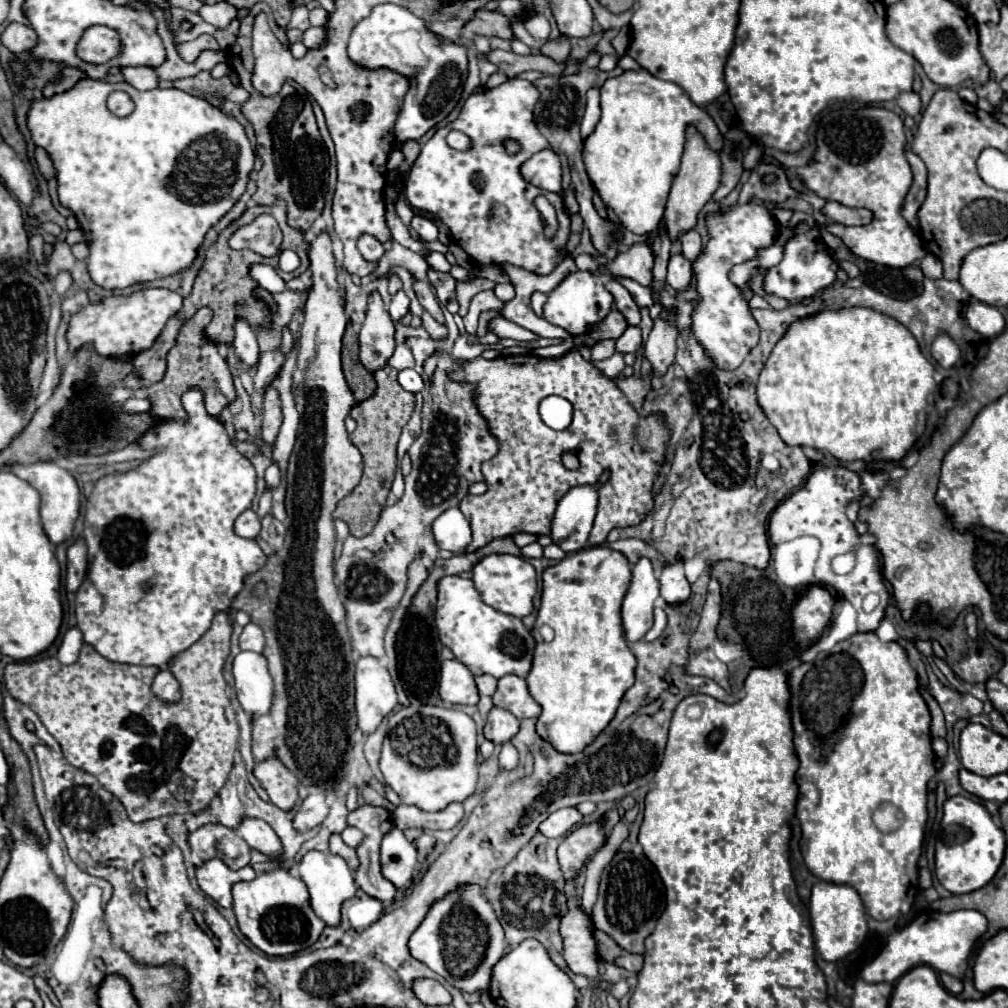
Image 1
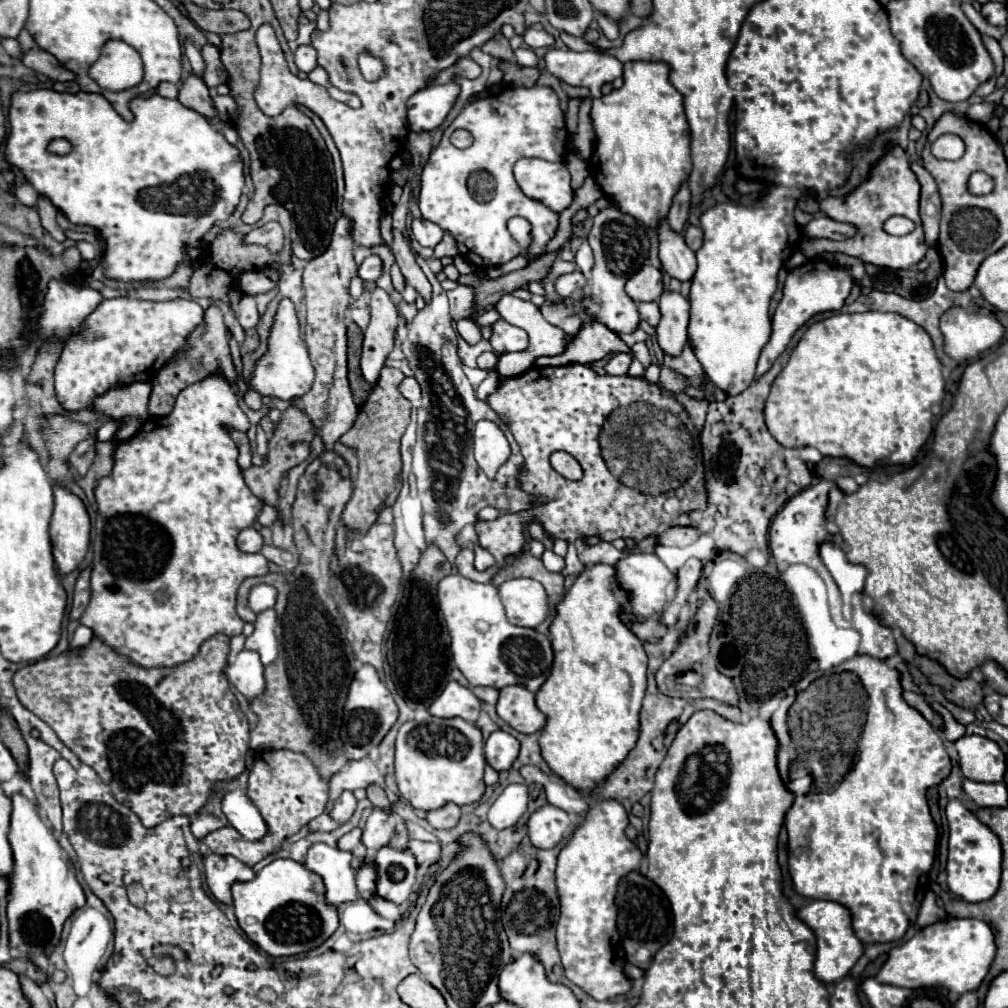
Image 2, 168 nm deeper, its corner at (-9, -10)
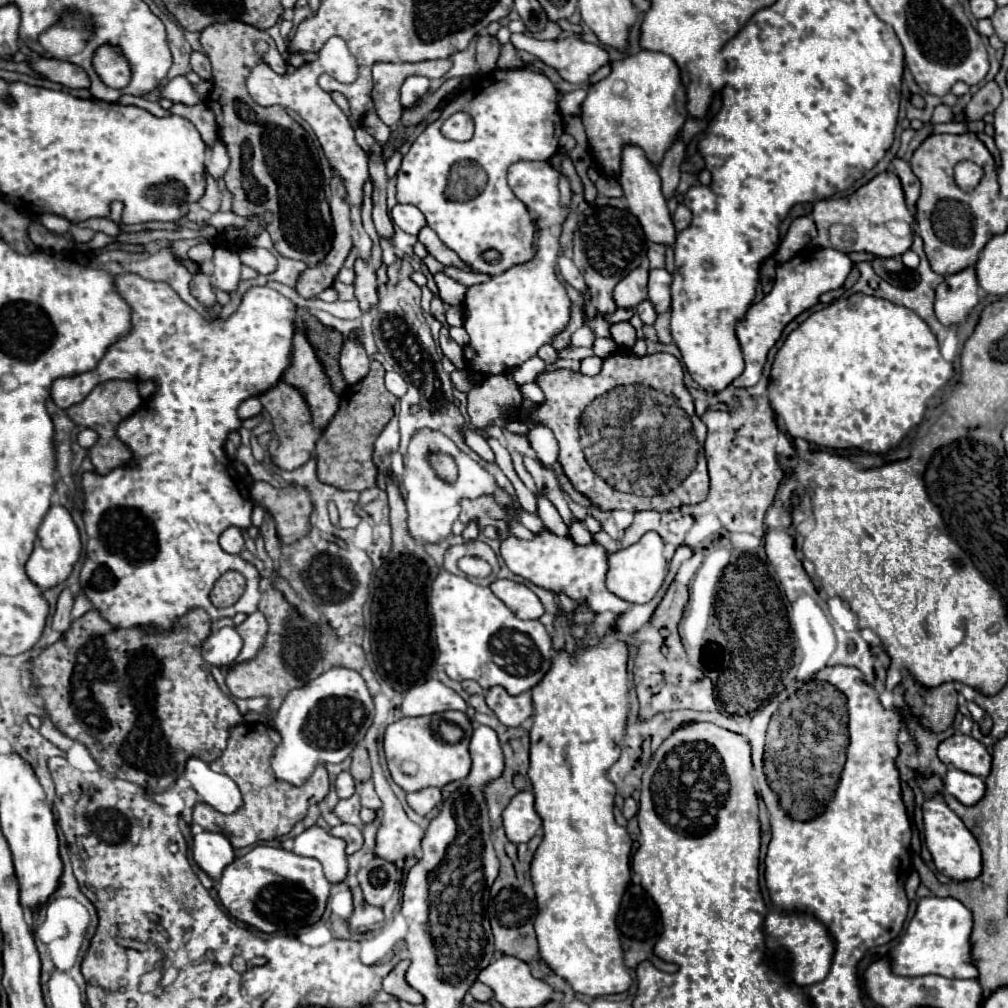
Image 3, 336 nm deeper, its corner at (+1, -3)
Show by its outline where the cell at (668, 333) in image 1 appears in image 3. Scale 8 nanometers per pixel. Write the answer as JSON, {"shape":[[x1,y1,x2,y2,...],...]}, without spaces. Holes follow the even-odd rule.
{"shape":[[652,269,650,271,648,299,652,301,658,315,662,315,670,309,670,303,672,303,670,283,672,283,672,275,666,269]]}

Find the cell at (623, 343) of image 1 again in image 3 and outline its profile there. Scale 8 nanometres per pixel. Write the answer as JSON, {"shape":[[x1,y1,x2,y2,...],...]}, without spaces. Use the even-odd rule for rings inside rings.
{"shape":[[592,355,592,357,582,359,580,371,582,371,584,375,598,375,598,371,600,371,600,369,602,369,602,359,600,359,600,357]]}

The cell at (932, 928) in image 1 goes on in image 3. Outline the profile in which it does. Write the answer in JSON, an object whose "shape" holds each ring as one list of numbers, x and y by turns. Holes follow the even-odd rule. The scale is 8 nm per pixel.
{"shape":[[926,897,918,903,914,919,908,923,902,939,890,949,890,967,894,975,942,975,954,979,976,979,978,969,970,955,970,933,972,933,972,913,952,897]]}

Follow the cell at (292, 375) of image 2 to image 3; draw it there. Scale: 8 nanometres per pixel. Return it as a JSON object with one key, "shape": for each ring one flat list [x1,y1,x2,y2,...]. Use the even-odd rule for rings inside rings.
{"shape":[[118,275,114,277,114,289,130,305,130,331,108,347,96,369,54,379,50,397,60,409,68,409,70,405,80,403,98,383,123,379,156,379,158,391,152,399,142,403,146,409,138,409,120,423,118,439,130,449,130,463,116,467,106,475,86,471,80,479,86,497,84,523,88,533,86,559,80,571,80,591,92,601,92,607,102,619,118,629,150,625,160,633,168,633,178,617,184,617,196,607,202,607,212,621,234,617,238,611,248,615,258,609,260,575,256,567,240,555,226,553,220,547,218,537,232,525,242,529,250,527,254,503,246,481,224,453,224,441,230,431,240,429,242,419,236,413,238,405,256,393,262,395,276,387,282,373,292,365,296,305,276,289,252,287,228,321,208,321,184,303,166,283,146,281,138,275],[226,571,238,571,246,577,246,593,238,605,218,609,210,601,210,591]]}

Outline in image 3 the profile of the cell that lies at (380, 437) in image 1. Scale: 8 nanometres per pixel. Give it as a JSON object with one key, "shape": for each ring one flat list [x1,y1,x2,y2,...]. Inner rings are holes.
{"shape":[[372,361,370,373,356,385,350,385,348,391,342,395,338,413,322,431,316,443,320,481,330,485,334,481,338,489,354,489,354,491,366,491,376,485,378,467,372,459,374,441,388,425,388,421,394,417,394,403,396,403,396,397,384,385,384,373,386,371,382,363]]}

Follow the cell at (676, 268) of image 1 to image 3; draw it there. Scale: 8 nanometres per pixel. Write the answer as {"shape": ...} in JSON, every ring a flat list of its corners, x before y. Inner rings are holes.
{"shape":[[626,147,622,153,622,173,620,173,620,185,624,189,624,199,630,207,630,211,638,217,638,221,642,223,642,229,646,233,646,237,658,245,666,245,666,247,674,247,676,243,676,227,672,223,672,217,668,213,666,207,666,199,660,191,660,177,658,177,658,169,646,159,644,151,640,147]]}

